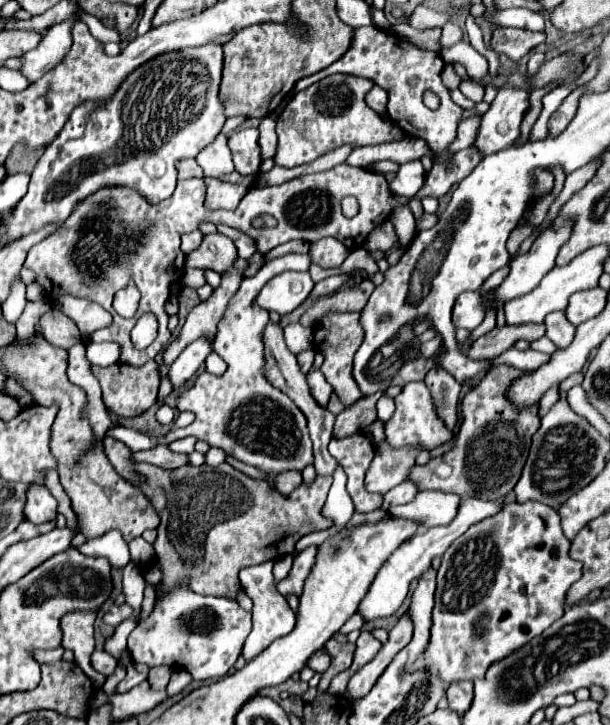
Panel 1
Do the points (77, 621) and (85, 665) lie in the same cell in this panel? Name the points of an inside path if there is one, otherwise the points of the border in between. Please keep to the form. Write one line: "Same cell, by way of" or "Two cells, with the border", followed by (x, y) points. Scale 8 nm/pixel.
Same cell, by way of (76, 643)

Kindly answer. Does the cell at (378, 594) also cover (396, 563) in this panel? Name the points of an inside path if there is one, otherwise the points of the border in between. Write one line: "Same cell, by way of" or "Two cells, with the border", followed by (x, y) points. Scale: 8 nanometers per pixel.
Same cell, by way of (391, 579)

